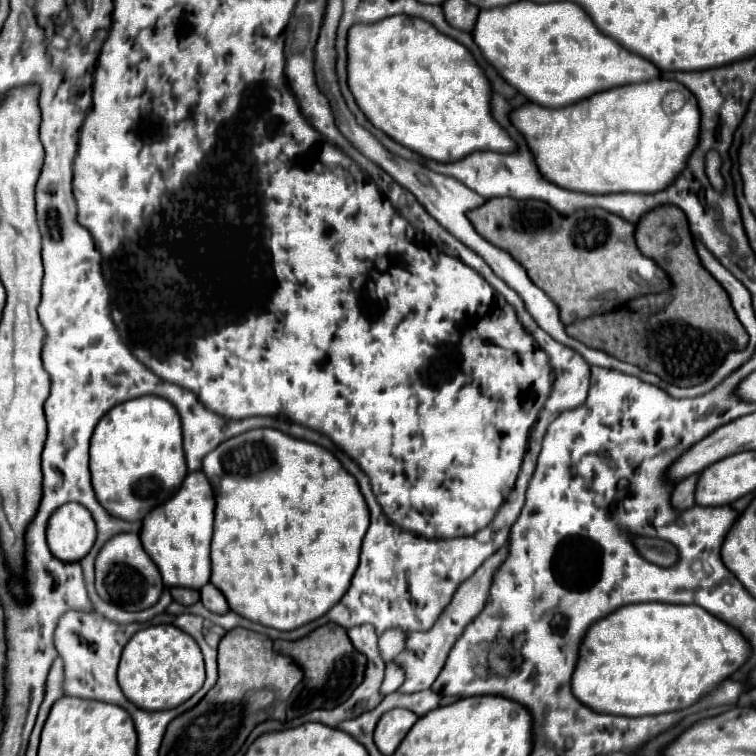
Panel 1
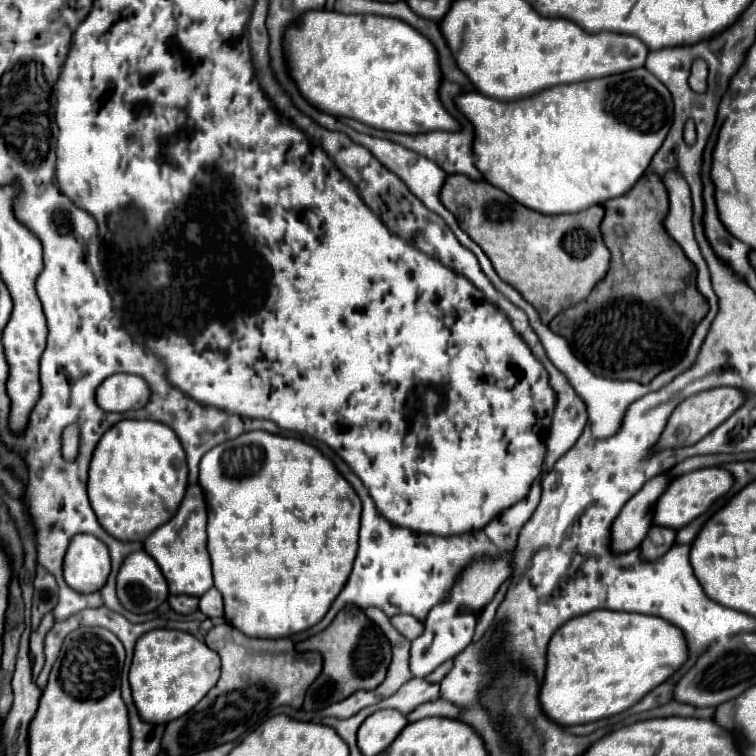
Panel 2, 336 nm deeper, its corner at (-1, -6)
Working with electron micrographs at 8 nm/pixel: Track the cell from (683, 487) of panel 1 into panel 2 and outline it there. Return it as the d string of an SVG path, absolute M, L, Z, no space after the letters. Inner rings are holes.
M651 527L647 537L643 539L639 551L643 561L653 561L659 559L661 555L665 555L675 543L675 531L673 529L665 529L665 527Z

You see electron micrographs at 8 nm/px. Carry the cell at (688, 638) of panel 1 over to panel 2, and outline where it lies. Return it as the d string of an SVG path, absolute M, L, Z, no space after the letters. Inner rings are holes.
M597 609L579 617L569 619L561 625L547 647L547 667L545 677L539 687L541 711L557 725L583 725L597 719L617 715L637 701L641 701L653 687L663 683L671 673L675 673L687 659L687 647L683 633L653 615L641 613L621 613L609 609Z

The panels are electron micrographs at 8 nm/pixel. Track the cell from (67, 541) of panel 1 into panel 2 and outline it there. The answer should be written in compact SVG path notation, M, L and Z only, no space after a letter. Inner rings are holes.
M75 535L63 563L67 585L77 593L99 591L111 573L111 559L107 545L93 535Z

